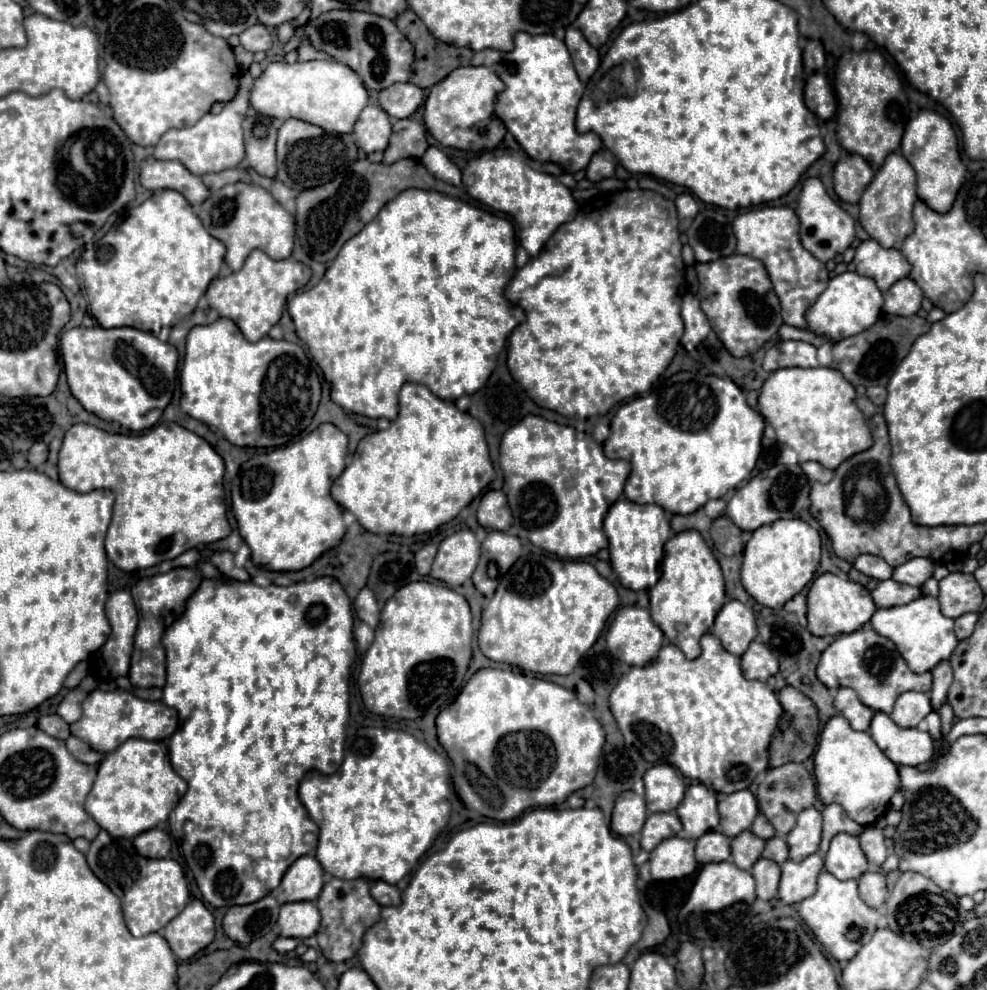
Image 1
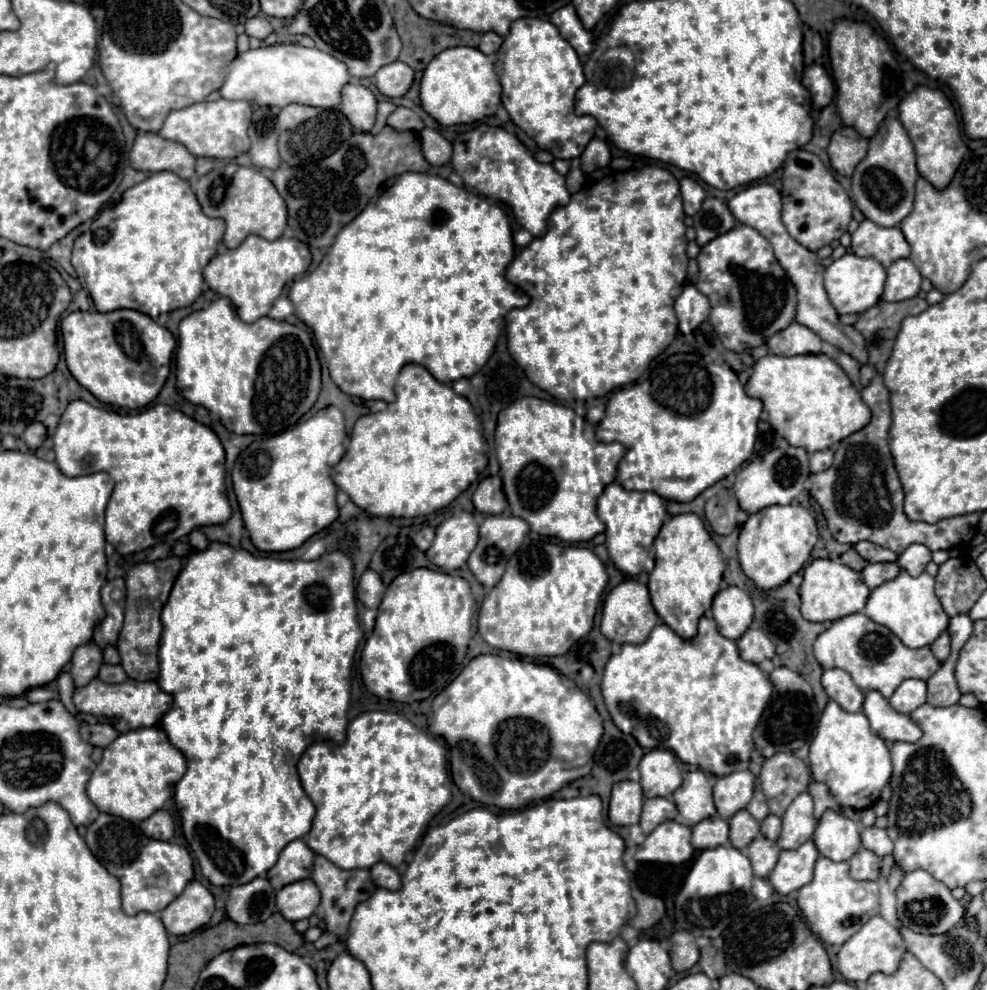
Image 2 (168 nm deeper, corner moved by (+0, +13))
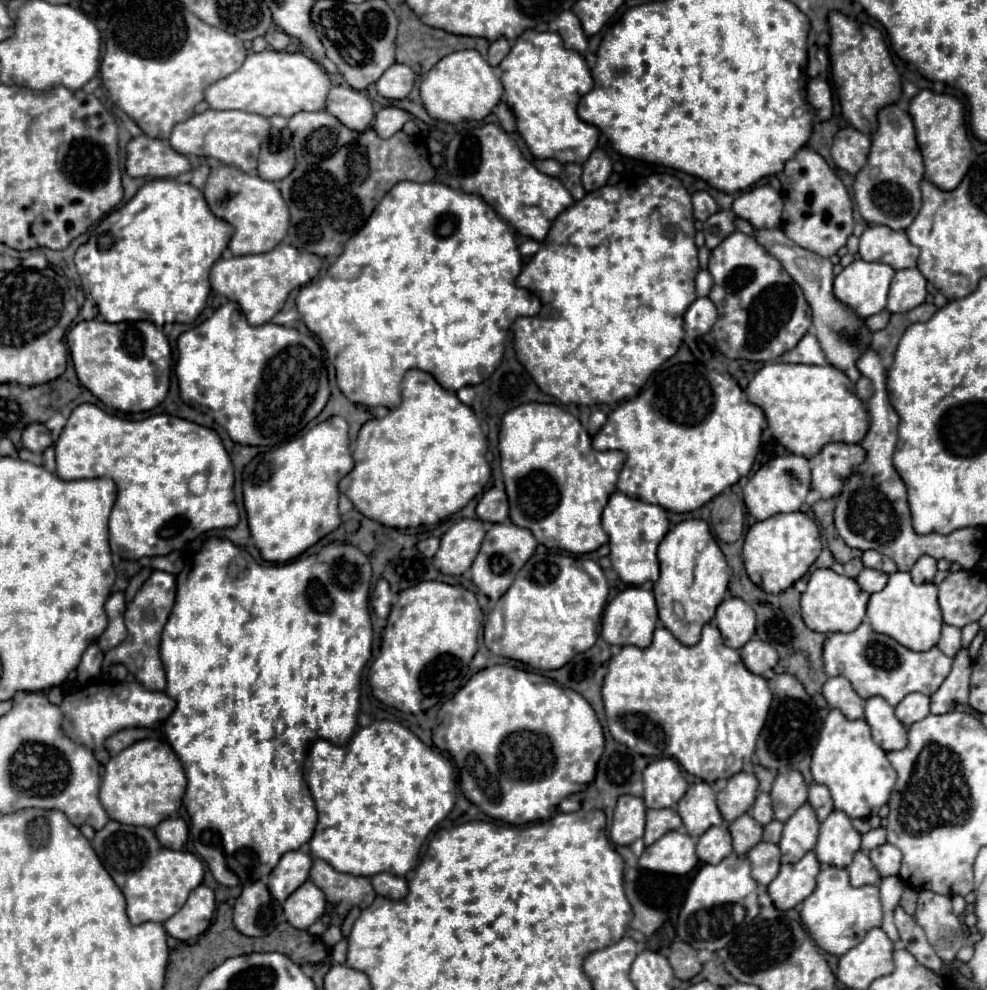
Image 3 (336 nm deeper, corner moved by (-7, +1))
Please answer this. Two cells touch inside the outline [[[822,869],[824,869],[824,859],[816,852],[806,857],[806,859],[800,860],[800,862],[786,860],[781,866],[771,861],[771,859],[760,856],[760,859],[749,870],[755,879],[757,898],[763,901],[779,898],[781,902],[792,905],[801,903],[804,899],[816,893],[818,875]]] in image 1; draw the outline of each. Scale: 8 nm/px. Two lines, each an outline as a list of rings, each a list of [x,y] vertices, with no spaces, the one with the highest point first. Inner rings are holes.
[[[818,852],[794,862],[786,860],[781,865],[781,878],[777,898],[785,904],[801,903],[817,890],[817,879],[824,869],[824,859]]]
[[[760,856],[760,859],[749,870],[755,879],[757,898],[763,901],[777,898],[781,878],[781,866],[771,861],[771,859]]]

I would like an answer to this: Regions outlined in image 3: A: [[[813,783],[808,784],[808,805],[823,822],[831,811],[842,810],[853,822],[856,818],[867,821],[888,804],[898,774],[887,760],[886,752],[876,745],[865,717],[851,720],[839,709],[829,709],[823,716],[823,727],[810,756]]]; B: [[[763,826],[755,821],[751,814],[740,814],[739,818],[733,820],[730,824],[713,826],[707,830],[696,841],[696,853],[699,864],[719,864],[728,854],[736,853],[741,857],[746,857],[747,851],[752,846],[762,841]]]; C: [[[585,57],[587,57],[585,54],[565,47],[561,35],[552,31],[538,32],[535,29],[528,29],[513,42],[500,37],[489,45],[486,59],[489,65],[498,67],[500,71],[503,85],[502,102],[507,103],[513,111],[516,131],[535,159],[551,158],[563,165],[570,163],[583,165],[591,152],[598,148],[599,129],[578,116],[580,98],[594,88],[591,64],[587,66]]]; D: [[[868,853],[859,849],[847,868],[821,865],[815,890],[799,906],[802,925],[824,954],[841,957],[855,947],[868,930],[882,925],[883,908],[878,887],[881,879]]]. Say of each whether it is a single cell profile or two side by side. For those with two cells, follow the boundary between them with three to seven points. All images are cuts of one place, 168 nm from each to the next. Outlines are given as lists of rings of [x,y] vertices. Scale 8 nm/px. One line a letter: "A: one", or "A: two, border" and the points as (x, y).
A: two, border (814, 781), (822, 783), (826, 787), (834, 808)
B: two, border (727, 824), (731, 847), (734, 852)
C: two, border (513, 42), (506, 54), (498, 66)
D: two, border (846, 868), (849, 882), (852, 885), (858, 886), (869, 883), (877, 885)

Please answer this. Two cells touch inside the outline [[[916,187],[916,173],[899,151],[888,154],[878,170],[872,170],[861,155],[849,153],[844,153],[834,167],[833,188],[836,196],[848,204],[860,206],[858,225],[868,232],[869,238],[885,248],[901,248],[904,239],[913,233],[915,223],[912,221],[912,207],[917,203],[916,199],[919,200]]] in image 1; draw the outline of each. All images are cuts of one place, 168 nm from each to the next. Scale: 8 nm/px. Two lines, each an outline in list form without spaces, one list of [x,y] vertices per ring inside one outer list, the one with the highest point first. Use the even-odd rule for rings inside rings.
[[[899,151],[888,154],[882,167],[875,170],[874,178],[865,187],[857,203],[860,206],[857,223],[868,232],[869,238],[875,239],[875,242],[885,248],[901,248],[904,239],[915,228],[912,207],[917,203],[916,199],[919,200],[916,197],[916,187],[916,173],[904,155]]]
[[[844,153],[834,167],[833,188],[836,196],[848,204],[859,203],[862,192],[874,175],[875,170],[864,157]]]

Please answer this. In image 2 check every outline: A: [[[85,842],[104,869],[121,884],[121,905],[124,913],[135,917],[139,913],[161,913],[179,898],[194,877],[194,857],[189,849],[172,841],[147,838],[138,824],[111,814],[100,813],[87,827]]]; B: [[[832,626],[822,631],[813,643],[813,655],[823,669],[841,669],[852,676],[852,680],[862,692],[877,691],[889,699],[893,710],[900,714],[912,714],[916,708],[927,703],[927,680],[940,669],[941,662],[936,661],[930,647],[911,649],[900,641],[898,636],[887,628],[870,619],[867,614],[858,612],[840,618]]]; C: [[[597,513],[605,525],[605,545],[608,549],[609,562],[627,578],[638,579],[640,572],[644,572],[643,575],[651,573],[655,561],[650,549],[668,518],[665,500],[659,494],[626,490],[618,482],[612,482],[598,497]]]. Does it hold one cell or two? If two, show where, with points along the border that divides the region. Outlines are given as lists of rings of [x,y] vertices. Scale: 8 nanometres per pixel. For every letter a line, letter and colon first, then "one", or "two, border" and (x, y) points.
A: one
B: two, border (926, 681), (919, 678), (905, 679), (893, 691), (889, 699)
C: one

